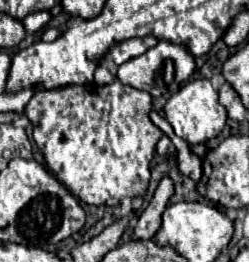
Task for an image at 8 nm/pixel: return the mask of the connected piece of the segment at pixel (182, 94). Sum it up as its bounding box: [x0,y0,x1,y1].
[164,79,228,145]

